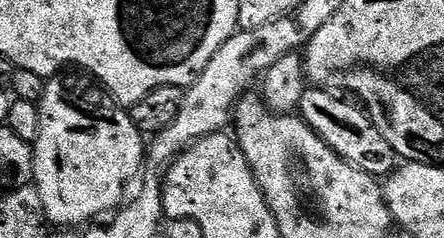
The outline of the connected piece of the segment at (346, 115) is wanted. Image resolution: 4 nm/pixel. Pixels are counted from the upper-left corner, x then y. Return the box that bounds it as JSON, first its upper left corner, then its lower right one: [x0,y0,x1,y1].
[298,87,396,178]

